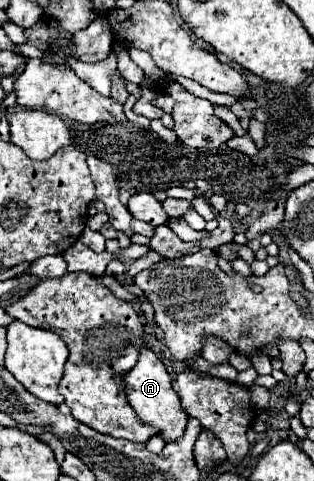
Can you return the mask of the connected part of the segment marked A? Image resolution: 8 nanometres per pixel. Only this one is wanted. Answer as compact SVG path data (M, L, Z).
M143 347L137 365L123 379L127 381L127 399L131 407L135 409L139 421L145 425L153 425L165 443L181 439L185 433L185 425L187 425L187 413L181 409L179 397L171 385L173 379L167 373L165 365L159 361L159 357L151 349Z

